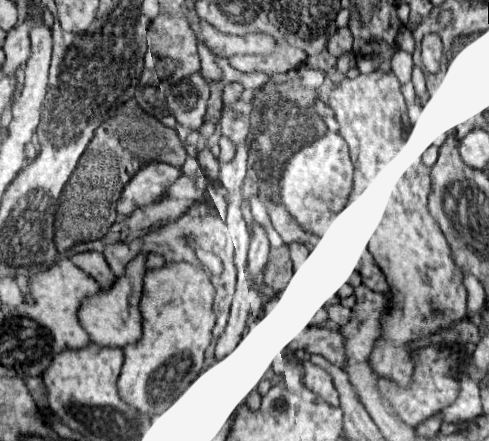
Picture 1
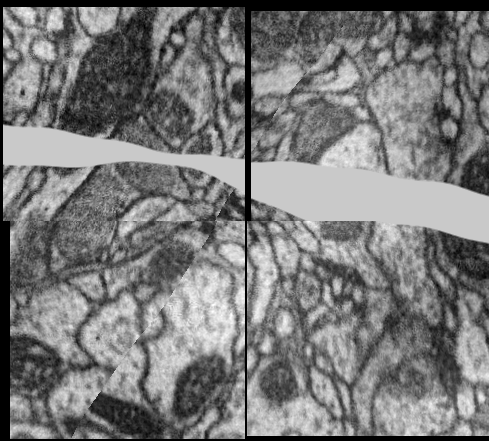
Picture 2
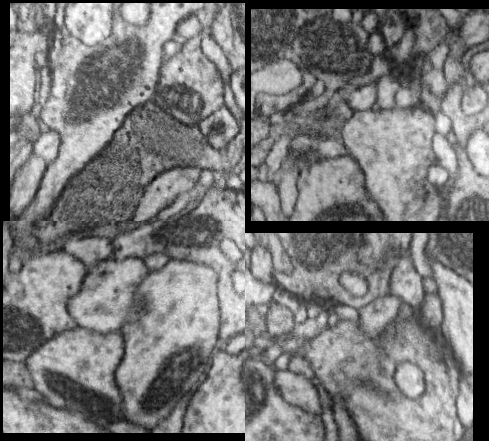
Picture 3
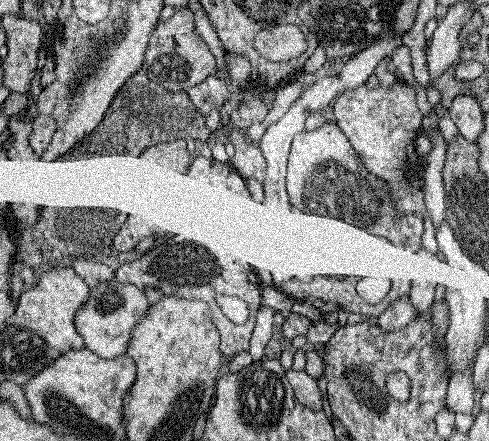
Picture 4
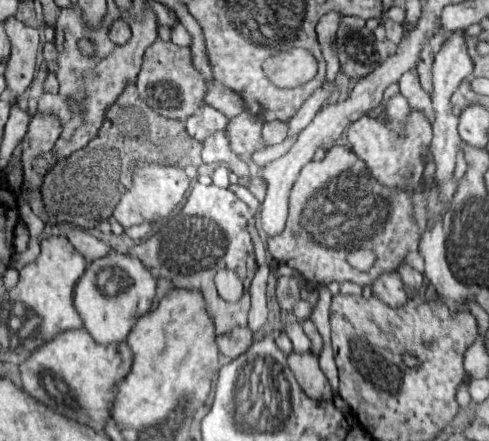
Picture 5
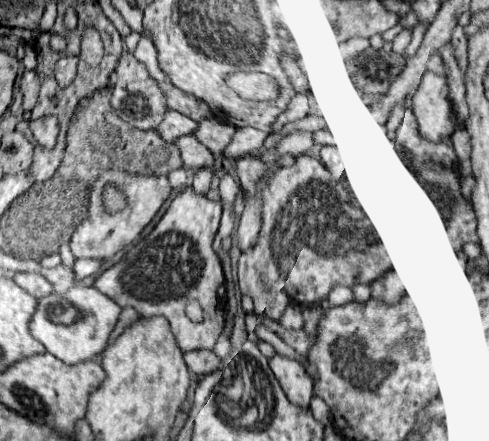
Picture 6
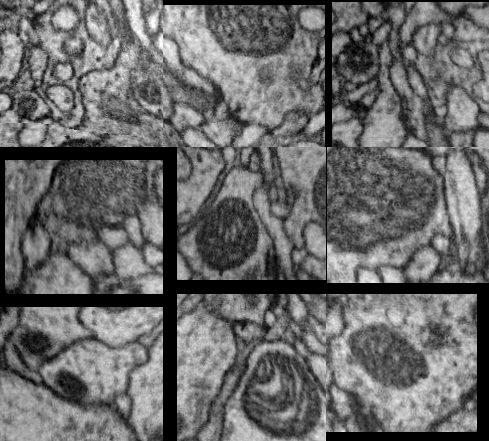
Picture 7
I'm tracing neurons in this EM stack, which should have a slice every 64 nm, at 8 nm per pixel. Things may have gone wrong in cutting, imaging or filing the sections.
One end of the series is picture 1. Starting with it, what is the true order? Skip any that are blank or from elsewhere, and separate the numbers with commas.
1, 2, 3, 4, 5, 6, 7

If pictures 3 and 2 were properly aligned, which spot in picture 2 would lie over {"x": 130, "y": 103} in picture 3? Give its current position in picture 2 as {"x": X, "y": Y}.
{"x": 123, "y": 111}

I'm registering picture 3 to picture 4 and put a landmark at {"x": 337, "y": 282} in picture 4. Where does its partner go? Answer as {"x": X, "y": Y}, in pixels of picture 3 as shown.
{"x": 316, "y": 274}

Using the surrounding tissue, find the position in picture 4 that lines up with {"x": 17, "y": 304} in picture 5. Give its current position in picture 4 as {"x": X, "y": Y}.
{"x": 17, "y": 327}

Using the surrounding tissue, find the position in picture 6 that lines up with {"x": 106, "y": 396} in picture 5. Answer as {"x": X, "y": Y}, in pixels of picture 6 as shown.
{"x": 85, "y": 412}

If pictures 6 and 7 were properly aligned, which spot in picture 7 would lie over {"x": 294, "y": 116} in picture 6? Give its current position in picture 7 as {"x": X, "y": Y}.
{"x": 301, "y": 102}

